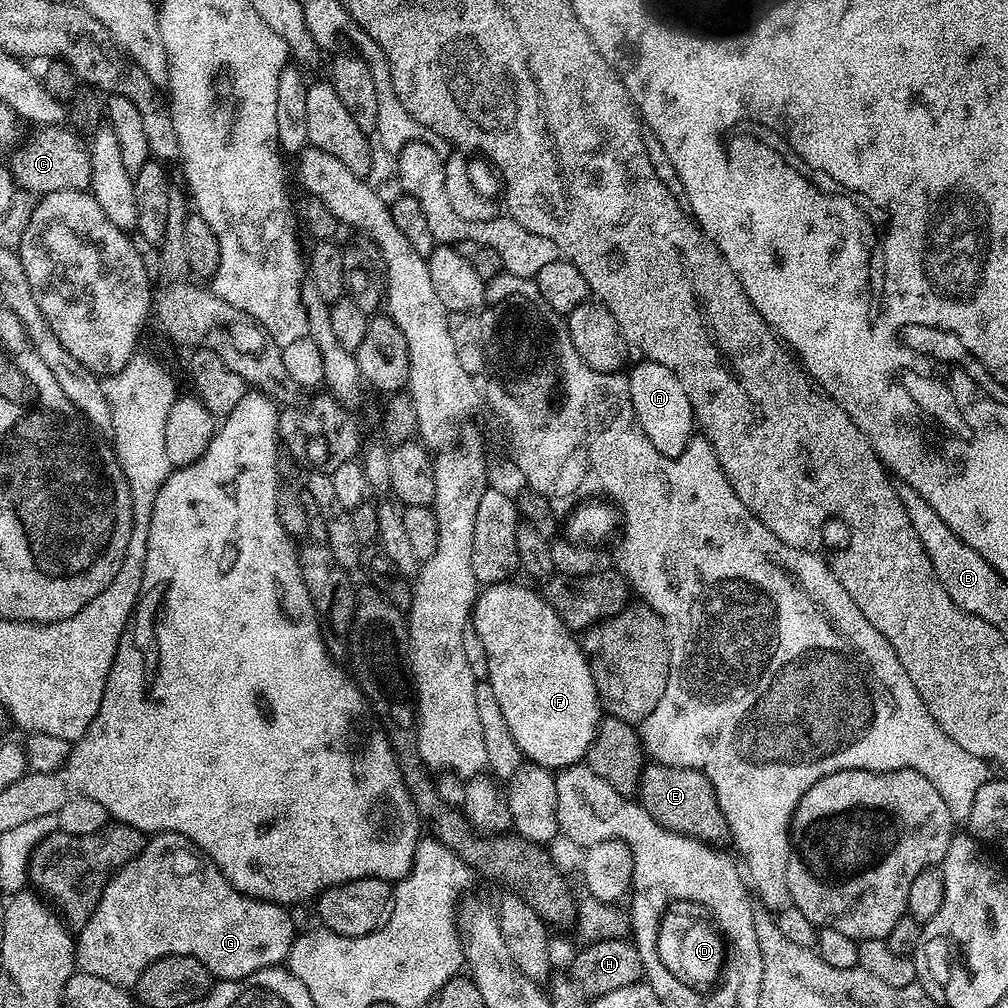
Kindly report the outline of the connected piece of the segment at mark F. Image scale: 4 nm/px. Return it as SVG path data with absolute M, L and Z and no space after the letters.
M505 582L503 584L489 584L479 589L476 597L476 605L472 608L470 617L470 627L476 632L480 639L480 644L486 650L488 659L487 684L494 690L494 698L498 698L498 706L502 706L502 718L506 718L506 726L510 726L510 734L514 734L514 742L518 742L518 750L525 761L537 764L549 770L559 770L568 768L572 764L579 764L587 757L588 748L592 744L592 739L596 733L597 726L602 719L602 705L599 696L596 694L596 683L592 677L592 671L588 665L588 660L584 656L584 649L581 641L566 627L562 618L549 606L539 591L531 592L528 588L523 588L517 582Z

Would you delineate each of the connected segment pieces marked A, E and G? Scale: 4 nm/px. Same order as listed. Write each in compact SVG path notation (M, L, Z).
M647 358L641 361L641 364L633 363L632 372L627 373L630 402L634 406L634 414L641 430L646 434L646 438L650 438L650 446L654 446L660 456L672 460L684 453L694 435L690 398L686 398L682 382L678 382L678 378L670 369Z
M655 762L645 763L640 775L638 803L646 810L646 814L650 814L650 818L654 818L654 822L658 822L658 826L674 830L683 836L692 836L696 840L704 841L705 844L719 845L721 843L719 840L729 835L728 823L718 806L718 798L714 794L712 784L698 770L675 768Z
M158 832L145 843L142 851L129 864L116 871L115 876L108 881L106 890L102 890L102 898L98 902L94 914L90 914L90 918L78 929L78 935L75 937L76 962L79 971L94 975L97 978L106 979L107 982L112 982L117 984L118 987L127 990L131 989L138 982L138 978L142 974L142 970L146 970L146 966L150 966L167 956L193 956L198 958L198 962L202 962L202 966L206 966L206 970L212 973L217 981L241 980L258 970L275 968L287 961L292 941L298 935L298 928L292 925L292 916L288 912L291 911L285 905L271 904L268 900L256 900L254 897L238 891L224 877L222 870L218 870L218 866L214 866L214 862L209 856L198 846L194 846L194 842L190 842L182 834Z

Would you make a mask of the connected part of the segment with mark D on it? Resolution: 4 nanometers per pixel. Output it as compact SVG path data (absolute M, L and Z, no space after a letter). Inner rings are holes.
M698 908L698 918L694 920L694 926L690 928L690 932L682 932L682 934L668 932L668 924L658 926L656 920L654 948L660 964L670 970L670 976L678 978L684 988L690 988L700 998L710 998L724 988L724 978L730 960L730 940L728 940L728 930L722 928L718 916L712 916L708 912L702 912L702 908Z

